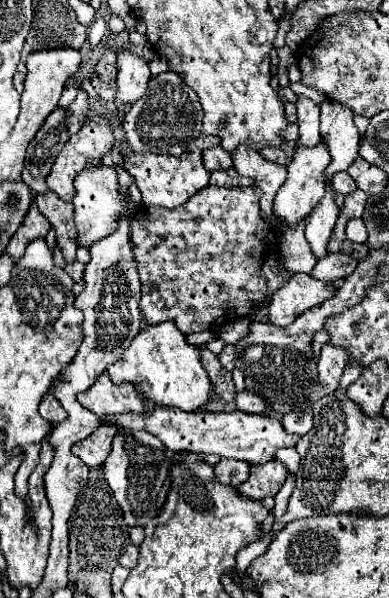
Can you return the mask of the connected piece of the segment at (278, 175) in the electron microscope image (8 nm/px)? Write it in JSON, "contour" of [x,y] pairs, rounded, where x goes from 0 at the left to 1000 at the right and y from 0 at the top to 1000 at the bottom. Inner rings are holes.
{"contour":[[[609,246],[604,253],[594,253],[594,259],[599,259],[604,286],[625,296],[645,296],[650,306],[676,319],[671,360],[676,360],[681,373],[697,376],[702,373],[697,343],[702,343],[702,333],[707,333],[717,313],[733,306],[738,283],[681,269],[661,253],[645,253],[645,246]]]}

